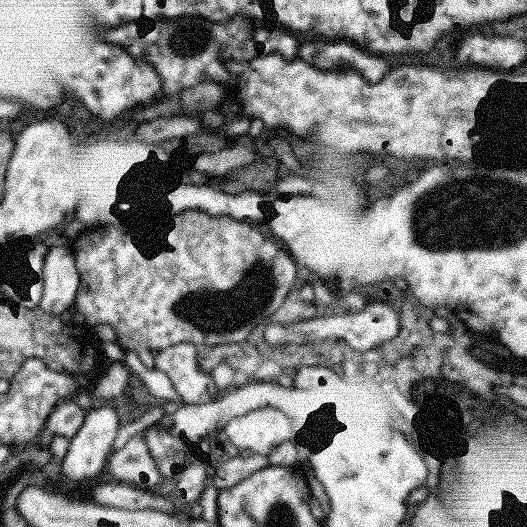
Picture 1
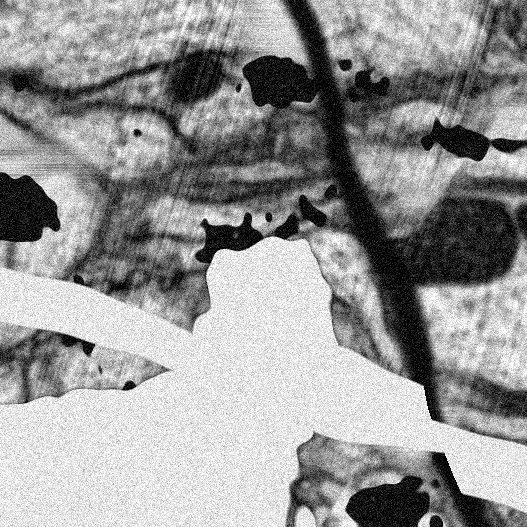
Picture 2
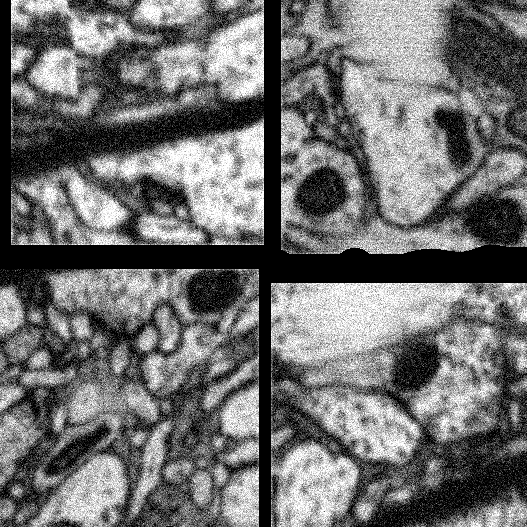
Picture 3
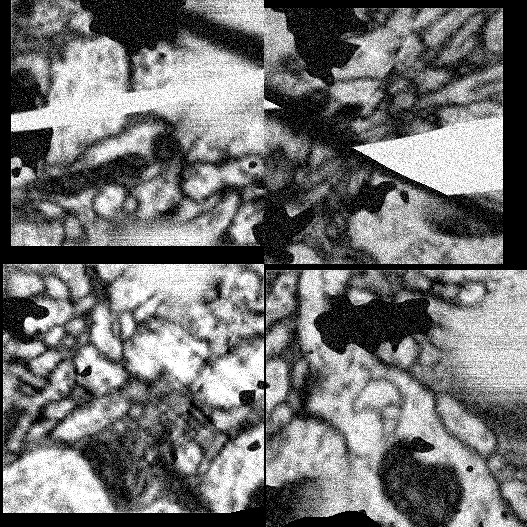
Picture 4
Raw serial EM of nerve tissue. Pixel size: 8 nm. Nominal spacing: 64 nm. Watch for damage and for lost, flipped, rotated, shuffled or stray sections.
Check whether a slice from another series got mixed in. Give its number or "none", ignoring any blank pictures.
none

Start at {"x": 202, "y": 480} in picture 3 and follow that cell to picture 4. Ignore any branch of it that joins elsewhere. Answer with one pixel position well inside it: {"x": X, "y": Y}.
{"x": 187, "y": 459}

